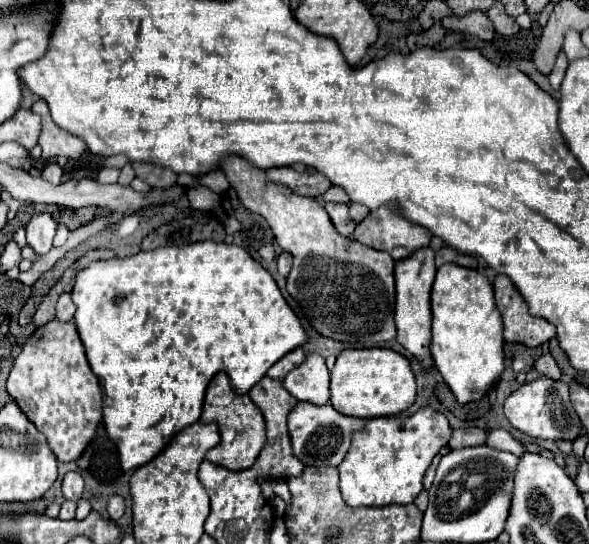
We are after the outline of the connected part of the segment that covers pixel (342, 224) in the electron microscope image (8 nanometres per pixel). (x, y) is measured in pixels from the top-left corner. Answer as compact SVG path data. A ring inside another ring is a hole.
M327 203L327 205L325 205L325 211L329 213L335 229L337 229L343 237L351 237L351 235L353 235L355 223L351 221L351 217L349 217L349 207L347 207L345 203Z

